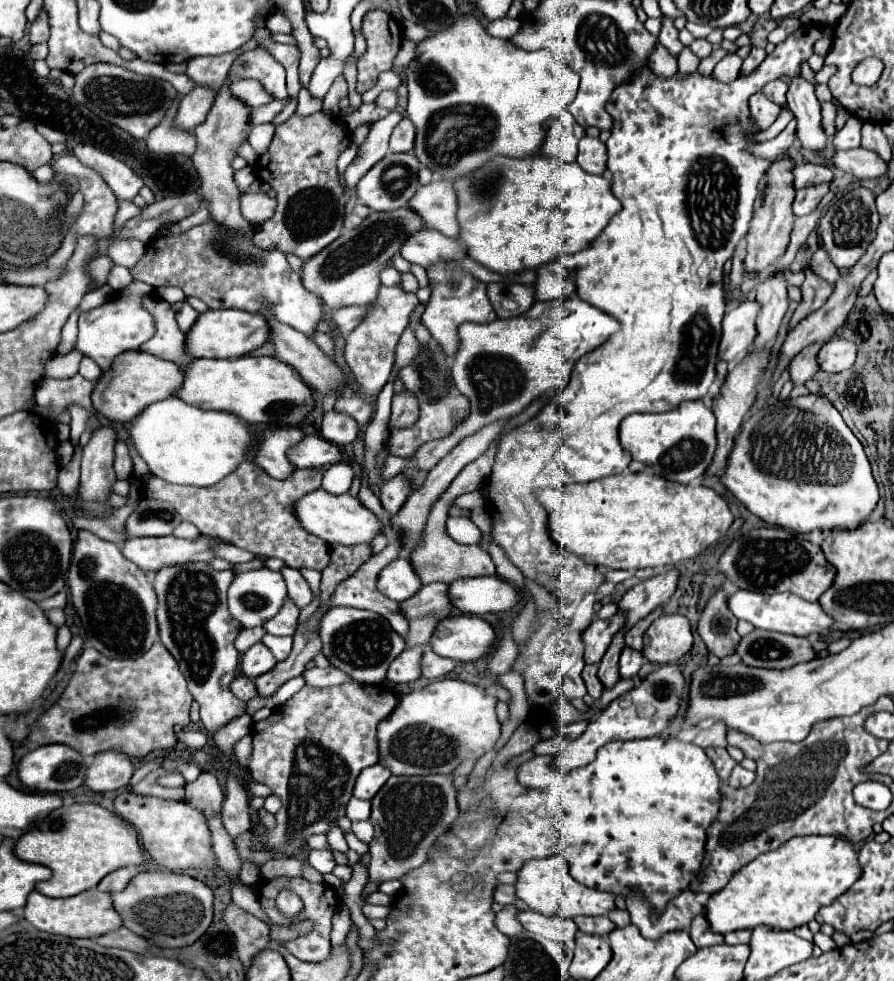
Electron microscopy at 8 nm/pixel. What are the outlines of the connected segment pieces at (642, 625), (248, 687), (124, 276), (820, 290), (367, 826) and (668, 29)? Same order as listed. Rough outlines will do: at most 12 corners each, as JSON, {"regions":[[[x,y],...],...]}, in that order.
{"regions":[[[661,607],[625,633],[625,643],[643,649],[643,633],[661,615]],[[235,677],[231,691],[237,699],[249,701],[257,695],[253,679]],[[115,265],[107,285],[121,291],[131,283],[129,269]],[[807,265],[789,331],[823,307],[833,287]],[[353,821],[351,831],[359,841],[371,845],[373,825]],[[661,17],[659,43],[679,55],[683,45],[677,39],[673,19]]]}

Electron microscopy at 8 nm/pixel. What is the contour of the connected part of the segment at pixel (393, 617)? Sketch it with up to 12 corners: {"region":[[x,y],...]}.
{"region":[[395,535],[379,555],[337,585],[329,607],[371,609],[401,637],[409,625],[377,577],[401,553]]}

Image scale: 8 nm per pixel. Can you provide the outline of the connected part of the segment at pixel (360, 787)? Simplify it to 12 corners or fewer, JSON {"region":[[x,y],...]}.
{"region":[[375,763],[359,773],[353,795],[373,799],[391,771]]}

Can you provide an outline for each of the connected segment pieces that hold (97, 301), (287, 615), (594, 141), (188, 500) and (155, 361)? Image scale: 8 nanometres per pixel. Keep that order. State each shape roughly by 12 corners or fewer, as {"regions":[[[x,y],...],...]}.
{"regions":[[[107,285],[91,291],[79,305],[81,313],[109,301]],[[287,597],[281,611],[263,625],[273,635],[293,635],[299,607]],[[579,139],[577,163],[587,173],[607,169],[605,143]],[[253,461],[211,487],[155,475],[147,499],[201,535],[323,571],[331,547],[299,527],[317,469],[271,479]],[[125,351],[95,383],[93,409],[127,423],[173,397],[183,367]]]}

